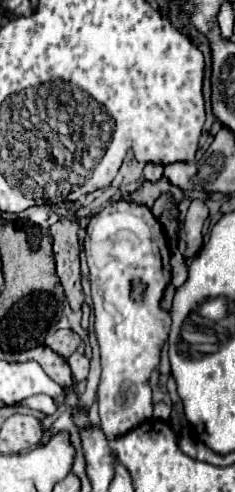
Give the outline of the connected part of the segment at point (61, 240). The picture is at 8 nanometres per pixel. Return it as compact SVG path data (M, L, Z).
M59 220L51 226L57 274L61 278L63 288L67 290L67 300L71 304L71 310L81 310L83 306L77 230L79 226L73 220Z

